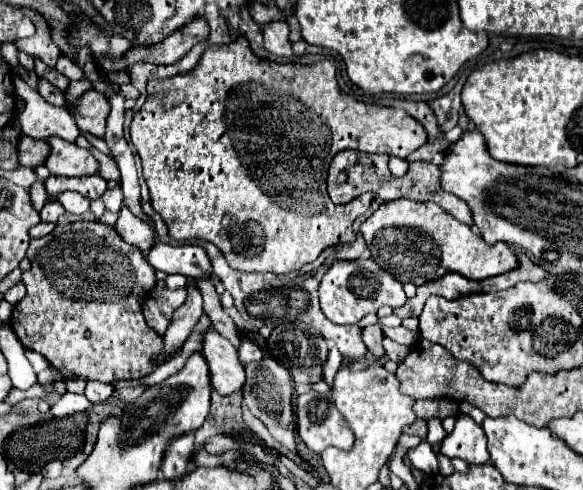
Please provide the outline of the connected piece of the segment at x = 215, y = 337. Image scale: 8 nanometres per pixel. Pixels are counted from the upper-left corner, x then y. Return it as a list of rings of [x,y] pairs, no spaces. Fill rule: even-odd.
[[[208,328],[202,334],[200,354],[206,358],[206,364],[210,368],[210,382],[216,392],[224,396],[242,390],[242,384],[246,380],[244,368],[238,362],[236,348],[224,336]]]

